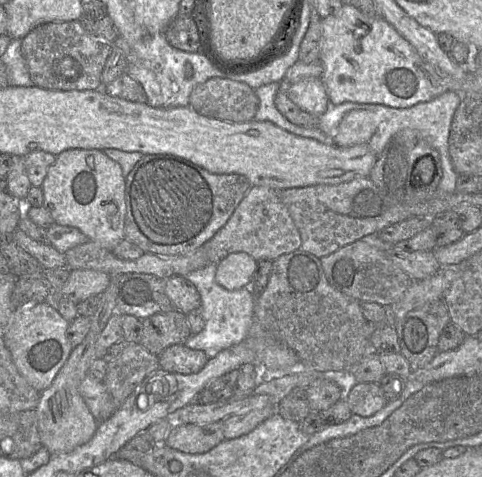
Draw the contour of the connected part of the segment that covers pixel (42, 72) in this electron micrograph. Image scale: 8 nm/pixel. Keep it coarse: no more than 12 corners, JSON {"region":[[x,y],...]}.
{"region":[[80,21],[21,40],[34,86],[101,88],[113,42]]}

